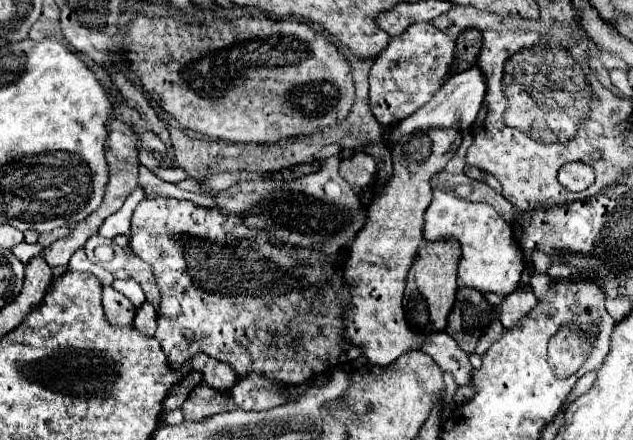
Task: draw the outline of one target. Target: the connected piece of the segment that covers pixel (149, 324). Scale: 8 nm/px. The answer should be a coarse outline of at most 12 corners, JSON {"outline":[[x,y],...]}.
{"outline":[[147,301],[137,310],[134,326],[154,336],[156,310]]}

